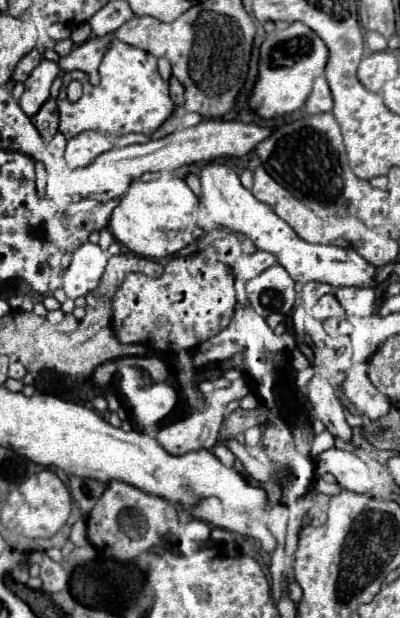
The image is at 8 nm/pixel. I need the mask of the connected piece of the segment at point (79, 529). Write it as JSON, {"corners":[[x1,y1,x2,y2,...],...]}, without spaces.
{"corners":[[79,519,79,521,75,521,75,523,73,523,69,539,71,539,75,545,87,545,87,535,85,535,85,521,83,521,83,519]]}

